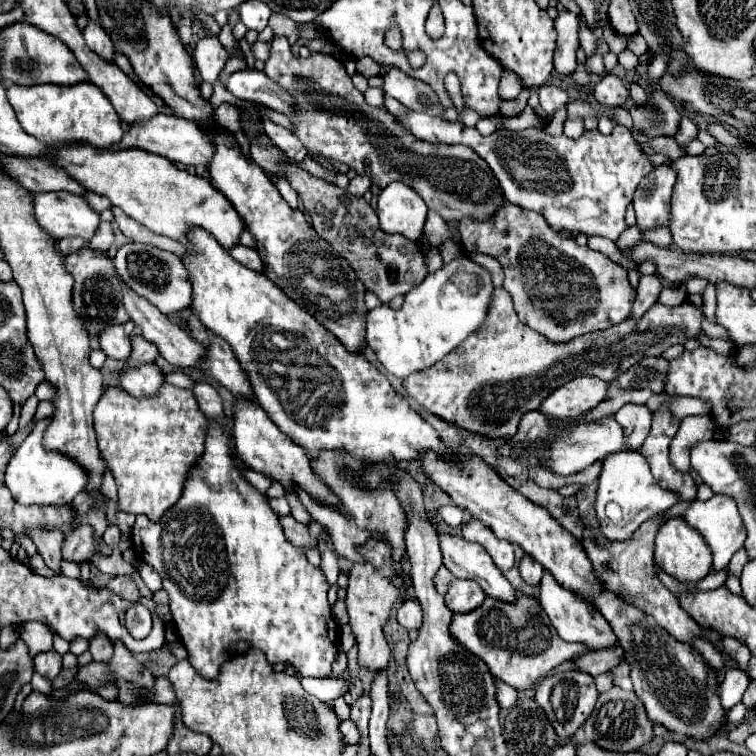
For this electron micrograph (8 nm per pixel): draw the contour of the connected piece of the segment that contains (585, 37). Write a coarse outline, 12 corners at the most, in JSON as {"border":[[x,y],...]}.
{"border":[[579,15],[579,41],[585,55],[595,53],[597,39]]}

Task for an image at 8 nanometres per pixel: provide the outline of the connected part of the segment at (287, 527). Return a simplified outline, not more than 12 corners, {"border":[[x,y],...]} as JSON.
{"border":[[281,515],[281,527],[289,543],[315,547],[303,523]]}

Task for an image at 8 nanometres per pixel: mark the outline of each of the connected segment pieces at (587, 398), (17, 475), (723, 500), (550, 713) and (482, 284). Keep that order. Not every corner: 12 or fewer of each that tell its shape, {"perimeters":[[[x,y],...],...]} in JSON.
{"perimeters":[[[575,377],[539,407],[553,419],[579,417],[607,397],[607,383]],[[51,419],[35,423],[7,465],[17,503],[65,505],[89,471],[43,447]],[[729,495],[695,499],[683,519],[707,541],[713,569],[743,549],[745,527]],[[553,673],[535,689],[559,739],[591,715],[599,691],[589,673]],[[469,257],[367,313],[367,345],[401,379],[483,325],[491,273]]]}

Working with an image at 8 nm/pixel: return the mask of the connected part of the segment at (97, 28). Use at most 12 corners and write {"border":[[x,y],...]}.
{"border":[[89,21],[83,39],[103,59],[113,59],[113,43],[99,23]]}

